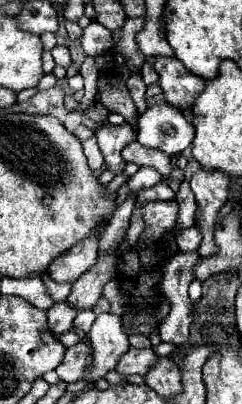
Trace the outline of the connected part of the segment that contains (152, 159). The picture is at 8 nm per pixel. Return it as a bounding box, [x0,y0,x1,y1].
[121,140,171,176]

